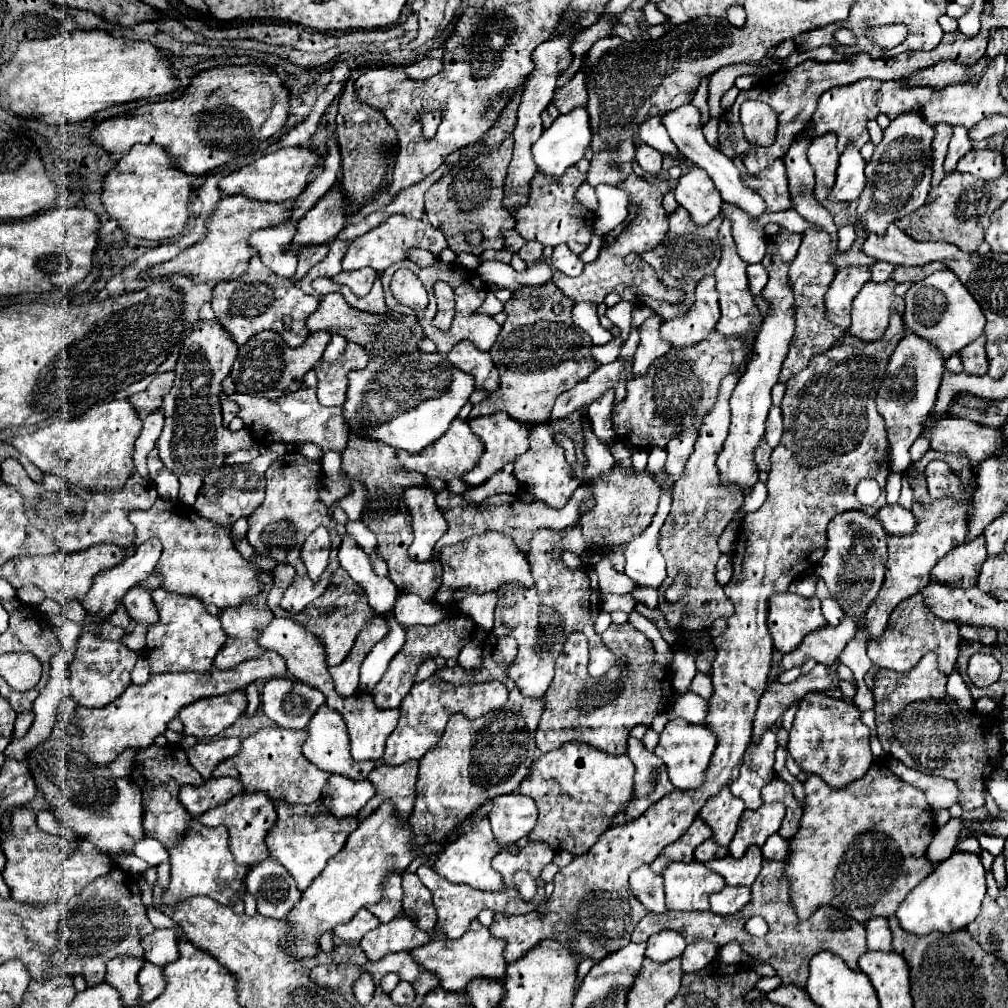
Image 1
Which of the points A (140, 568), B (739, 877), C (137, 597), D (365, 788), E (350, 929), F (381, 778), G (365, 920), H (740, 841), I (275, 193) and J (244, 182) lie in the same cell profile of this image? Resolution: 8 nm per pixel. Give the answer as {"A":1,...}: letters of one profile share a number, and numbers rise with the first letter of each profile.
{"A":1,"B":2,"C":3,"D":4,"E":5,"F":6,"G":5,"H":7,"I":8,"J":8}

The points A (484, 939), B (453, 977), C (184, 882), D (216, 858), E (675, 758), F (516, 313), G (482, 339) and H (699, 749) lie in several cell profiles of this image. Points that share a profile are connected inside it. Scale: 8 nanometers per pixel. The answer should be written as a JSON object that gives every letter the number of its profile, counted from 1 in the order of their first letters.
{"A":1,"B":1,"C":2,"D":2,"E":3,"F":4,"G":5,"H":3}

